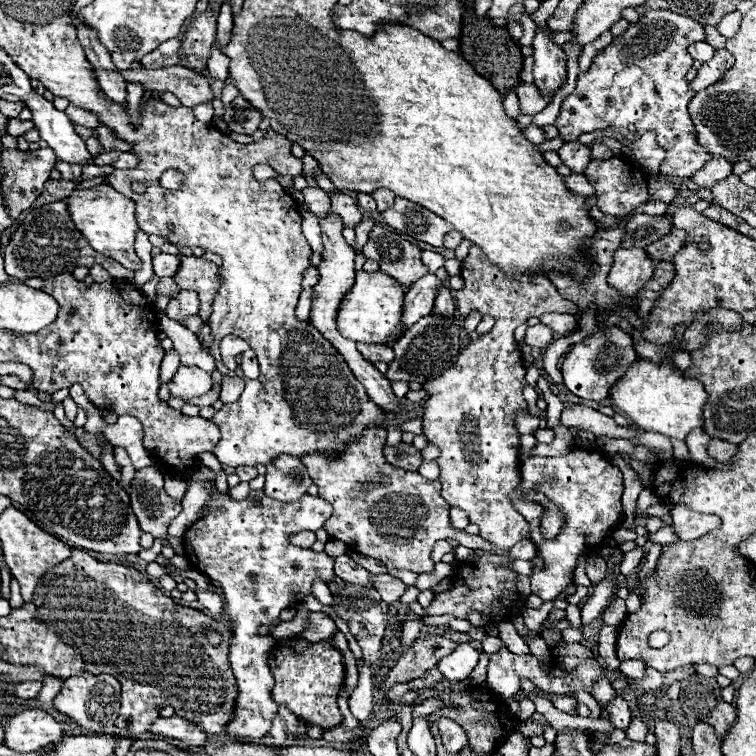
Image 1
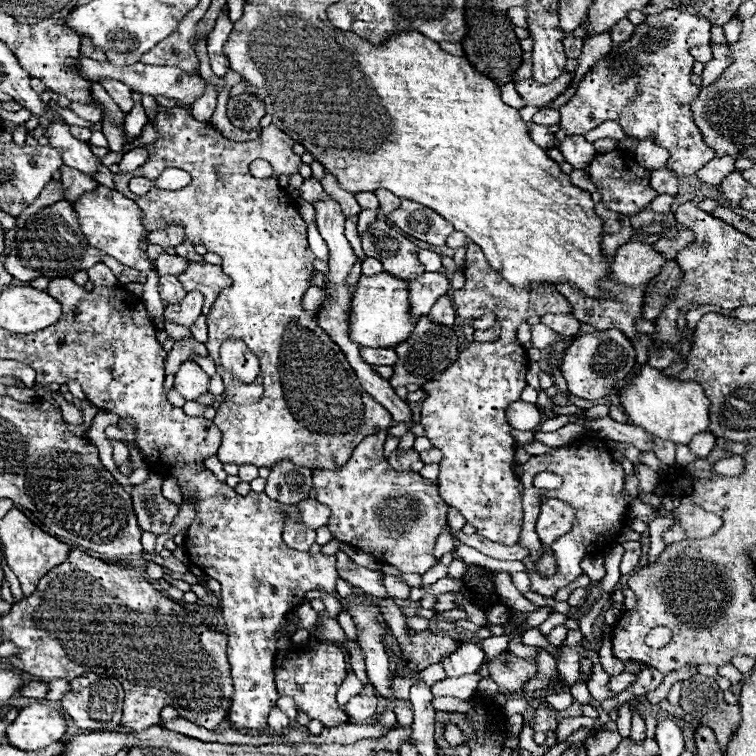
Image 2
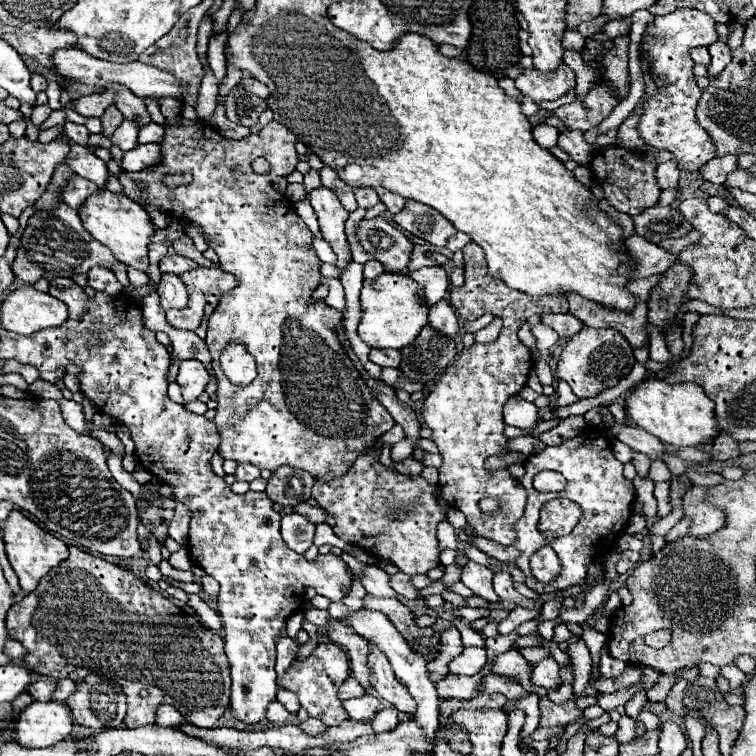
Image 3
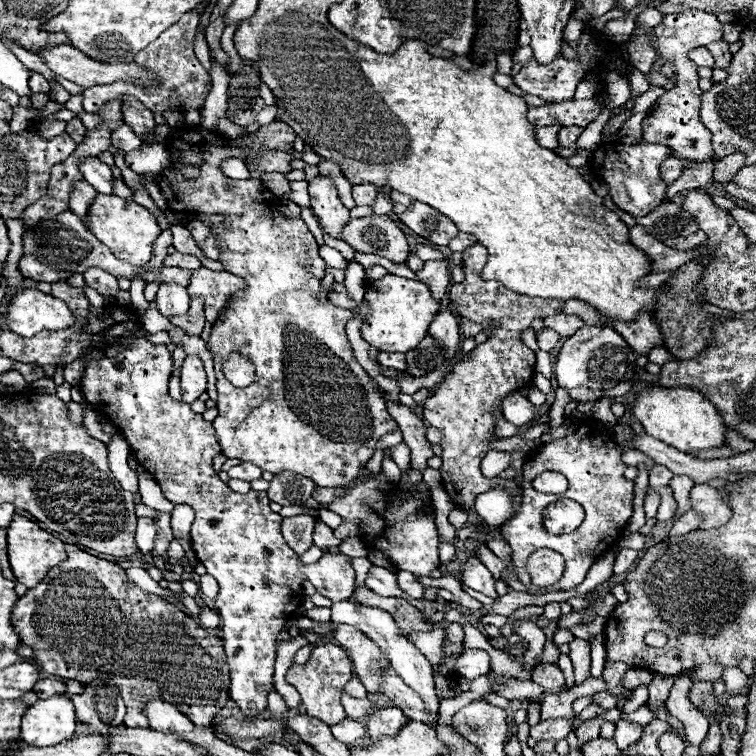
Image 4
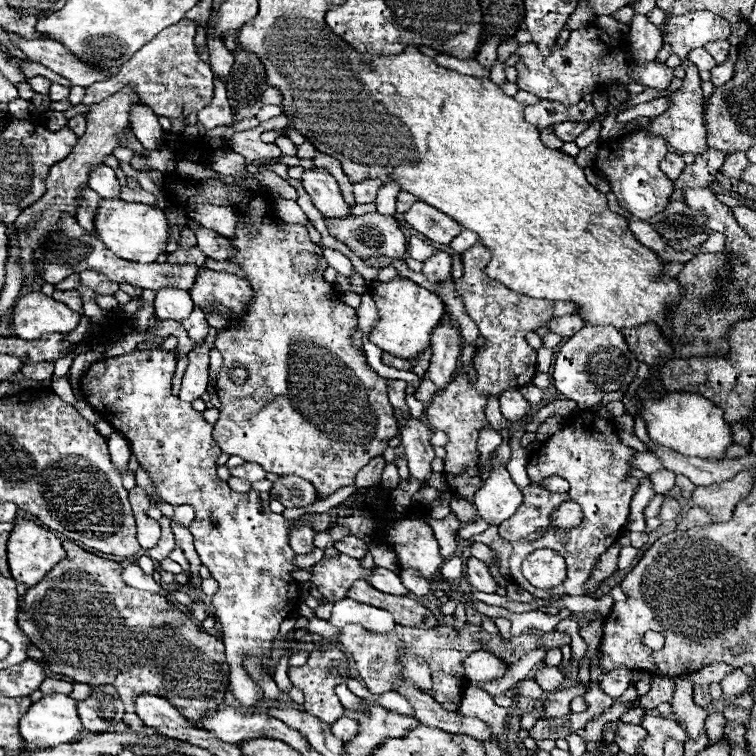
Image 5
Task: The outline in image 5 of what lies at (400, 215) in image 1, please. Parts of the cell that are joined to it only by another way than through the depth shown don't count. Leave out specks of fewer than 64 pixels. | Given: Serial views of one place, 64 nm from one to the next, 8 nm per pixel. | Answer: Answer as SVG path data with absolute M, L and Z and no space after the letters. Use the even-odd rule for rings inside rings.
M416 202L404 214L404 218L408 224L412 224L412 228L438 244L450 244L462 232L462 226L458 226L458 222L454 222L450 216L442 214L426 202Z

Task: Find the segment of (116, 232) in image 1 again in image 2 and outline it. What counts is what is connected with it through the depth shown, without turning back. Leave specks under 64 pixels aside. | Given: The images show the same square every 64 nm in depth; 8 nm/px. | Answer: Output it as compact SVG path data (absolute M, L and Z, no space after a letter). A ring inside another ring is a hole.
M98 186L98 190L92 190L90 194L84 194L82 198L78 198L78 202L74 202L74 210L78 214L78 222L82 232L88 236L88 242L92 246L98 246L102 252L106 252L108 256L116 258L118 262L122 262L128 268L136 268L140 272L146 274L148 282L144 284L144 306L150 314L152 324L156 326L156 330L164 330L164 306L162 306L162 298L158 296L158 274L152 270L150 260L144 256L144 252L140 250L140 244L146 238L146 228L142 224L142 212L140 208L126 196L122 196L116 190L110 190L106 186Z

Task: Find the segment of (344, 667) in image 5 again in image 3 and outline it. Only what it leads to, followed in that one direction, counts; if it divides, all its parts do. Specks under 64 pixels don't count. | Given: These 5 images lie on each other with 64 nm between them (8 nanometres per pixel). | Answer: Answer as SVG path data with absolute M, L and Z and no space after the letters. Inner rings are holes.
M318 644L316 650L304 660L294 660L292 666L284 672L284 686L298 694L300 706L308 710L310 716L322 720L326 726L338 726L344 720L348 720L348 714L342 708L342 702L338 698L338 688L350 678L350 664L346 658L346 652L336 644Z

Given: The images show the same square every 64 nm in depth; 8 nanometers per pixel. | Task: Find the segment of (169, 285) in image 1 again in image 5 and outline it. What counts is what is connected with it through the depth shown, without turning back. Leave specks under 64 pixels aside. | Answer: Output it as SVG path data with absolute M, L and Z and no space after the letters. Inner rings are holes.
M166 288L156 294L154 310L160 320L182 320L190 316L190 312L194 310L194 302L184 290Z

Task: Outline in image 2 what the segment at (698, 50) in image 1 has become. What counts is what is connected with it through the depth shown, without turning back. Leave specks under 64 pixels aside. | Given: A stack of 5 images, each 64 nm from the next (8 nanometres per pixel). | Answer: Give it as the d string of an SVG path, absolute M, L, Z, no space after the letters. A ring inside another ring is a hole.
M696 46L696 48L690 48L690 54L694 56L696 62L702 62L702 64L710 62L710 58L712 58L710 46Z

